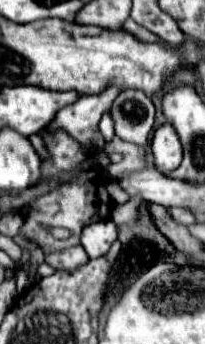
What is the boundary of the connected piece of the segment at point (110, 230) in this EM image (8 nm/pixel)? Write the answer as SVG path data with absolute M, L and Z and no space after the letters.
M99 221L87 225L81 233L81 245L85 247L91 259L103 257L115 239L117 239L117 227L113 221Z

